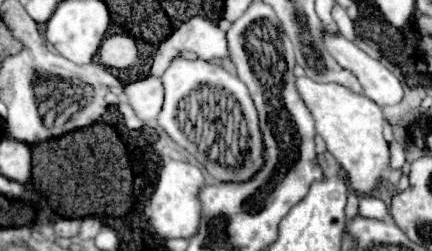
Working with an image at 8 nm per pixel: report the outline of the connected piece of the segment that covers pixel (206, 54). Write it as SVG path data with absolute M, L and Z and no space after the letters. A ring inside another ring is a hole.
M192 17L184 21L166 41L160 43L160 49L152 63L152 73L160 77L178 51L192 51L200 59L228 55L224 31L204 17Z

